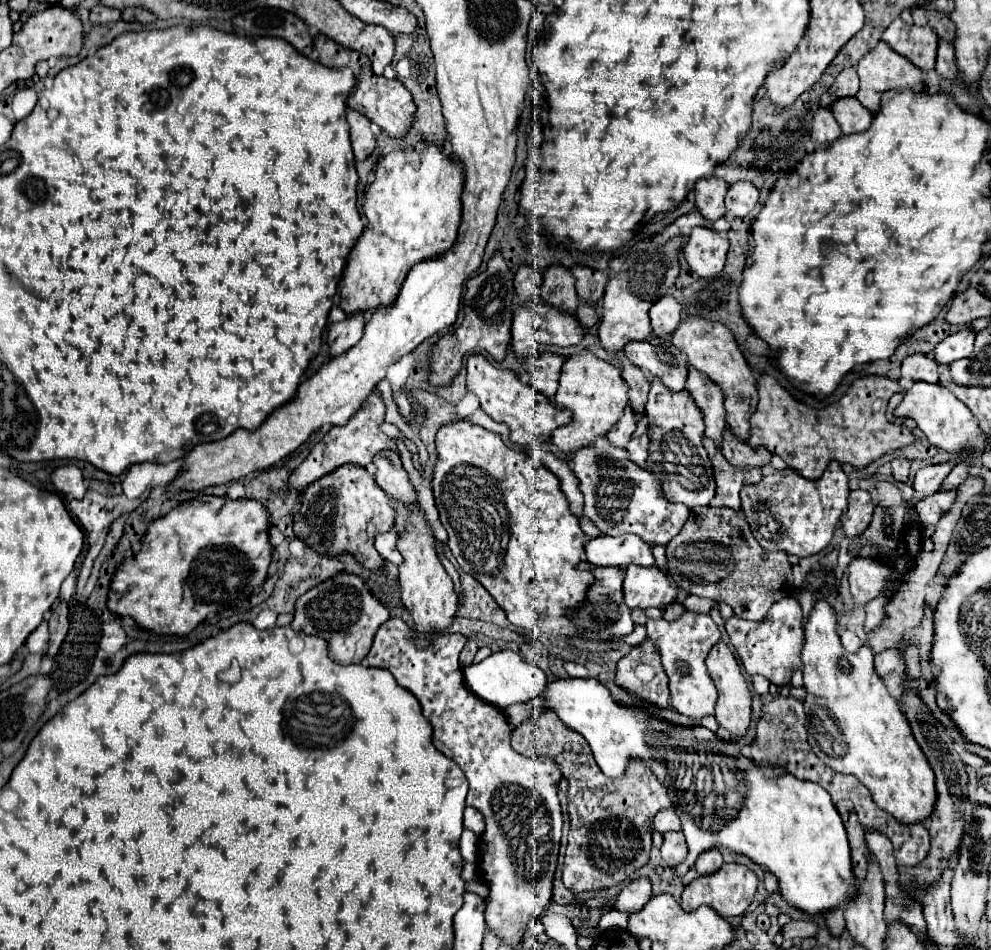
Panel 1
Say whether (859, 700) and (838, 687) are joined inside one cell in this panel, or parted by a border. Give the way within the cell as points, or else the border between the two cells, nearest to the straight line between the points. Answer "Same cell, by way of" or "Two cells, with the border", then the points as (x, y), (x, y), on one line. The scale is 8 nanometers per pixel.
Same cell, by way of (850, 688)

